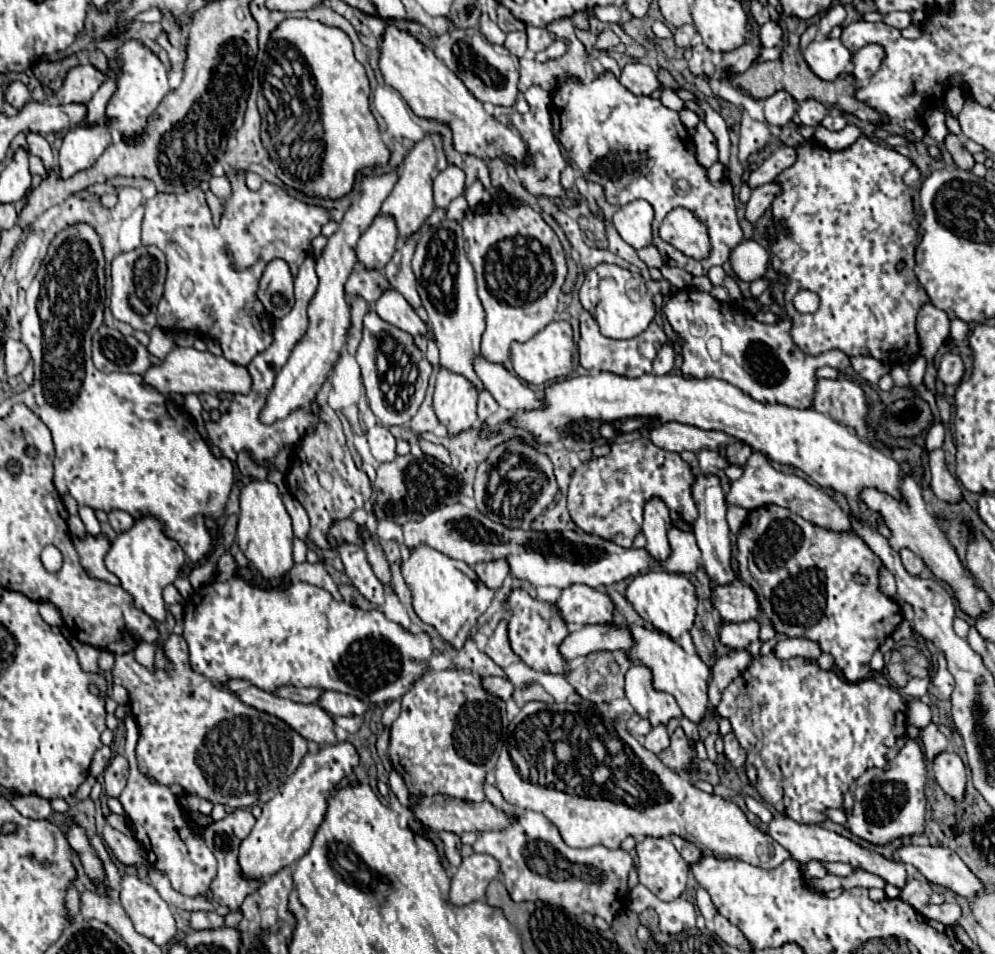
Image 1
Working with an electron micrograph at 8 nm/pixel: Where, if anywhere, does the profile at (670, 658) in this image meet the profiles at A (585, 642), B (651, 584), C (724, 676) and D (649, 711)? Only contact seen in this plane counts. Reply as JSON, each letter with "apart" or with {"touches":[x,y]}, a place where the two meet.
{"A":{"touches":[630,636]},"B":{"touches":[668,636]},"C":{"touches":[707,691]},"D":{"touches":[661,690]}}

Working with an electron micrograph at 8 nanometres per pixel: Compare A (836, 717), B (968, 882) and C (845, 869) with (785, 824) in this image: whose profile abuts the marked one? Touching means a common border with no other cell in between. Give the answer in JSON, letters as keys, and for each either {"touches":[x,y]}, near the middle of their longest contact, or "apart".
{"A":{"touches":[797,820]},"B":{"touches":[903,863]},"C":{"touches":[837,861]}}

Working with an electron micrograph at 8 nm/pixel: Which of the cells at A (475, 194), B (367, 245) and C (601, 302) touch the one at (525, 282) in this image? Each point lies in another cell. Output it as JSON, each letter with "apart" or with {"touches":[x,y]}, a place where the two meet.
{"A":{"touches":[483,204]},"B":"apart","C":"apart"}

